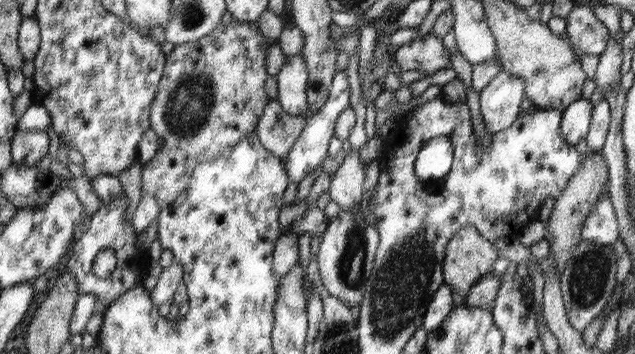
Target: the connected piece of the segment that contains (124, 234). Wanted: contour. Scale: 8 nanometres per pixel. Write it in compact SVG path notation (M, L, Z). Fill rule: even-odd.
M122 194L110 202L102 202L102 207L91 215L90 227L82 235L70 244L65 263L62 268L67 269L75 276L78 282L79 294L93 294L102 302L102 309L108 308L118 297L122 296L127 290L134 289L143 283L147 276L148 251L136 248L138 234L131 227L124 225L122 214L128 205L128 197ZM113 250L116 252L118 264L116 270L110 278L98 278L92 272L92 262L96 254L102 251Z

